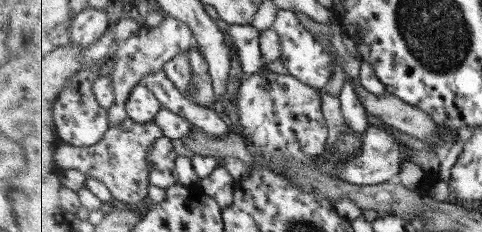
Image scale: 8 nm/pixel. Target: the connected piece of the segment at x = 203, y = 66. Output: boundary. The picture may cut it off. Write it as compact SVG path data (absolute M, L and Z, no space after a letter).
M195 42L190 49L190 63L193 76L193 103L201 107L213 109L217 100L212 76L209 74L209 63Z

